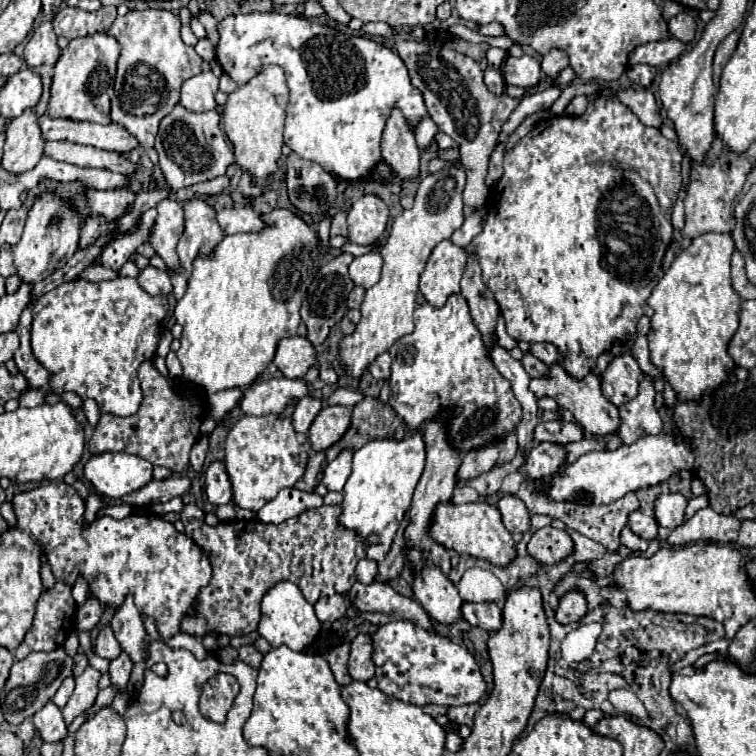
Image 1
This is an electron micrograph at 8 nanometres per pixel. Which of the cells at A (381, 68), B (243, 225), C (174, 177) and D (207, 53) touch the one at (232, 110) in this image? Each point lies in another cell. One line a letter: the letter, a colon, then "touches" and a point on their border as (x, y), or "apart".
A: touches (287, 87)
B: apart
C: touches (227, 139)
D: apart

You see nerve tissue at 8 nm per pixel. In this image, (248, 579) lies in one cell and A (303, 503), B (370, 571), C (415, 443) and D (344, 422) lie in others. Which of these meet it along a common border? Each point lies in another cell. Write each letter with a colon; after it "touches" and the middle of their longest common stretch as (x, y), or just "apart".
A: touches (288, 518)
B: touches (356, 567)
C: touches (352, 530)
D: apart

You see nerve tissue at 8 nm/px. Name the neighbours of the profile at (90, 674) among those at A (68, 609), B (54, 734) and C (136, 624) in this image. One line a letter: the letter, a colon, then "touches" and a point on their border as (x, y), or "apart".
A: apart
B: touches (63, 718)
C: apart

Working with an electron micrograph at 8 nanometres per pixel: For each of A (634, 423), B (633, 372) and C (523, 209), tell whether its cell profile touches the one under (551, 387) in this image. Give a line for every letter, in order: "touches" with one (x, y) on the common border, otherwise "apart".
A: touches (619, 420)
B: touches (604, 395)
C: touches (572, 374)

